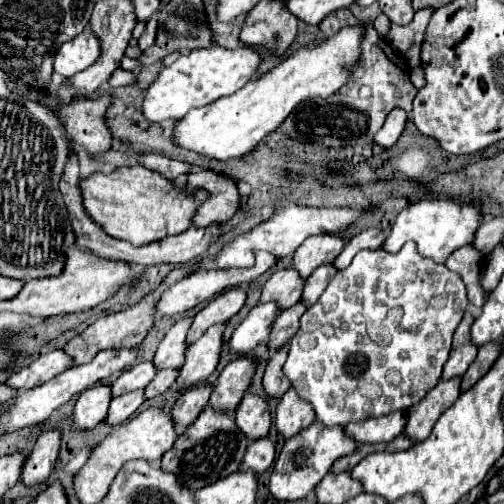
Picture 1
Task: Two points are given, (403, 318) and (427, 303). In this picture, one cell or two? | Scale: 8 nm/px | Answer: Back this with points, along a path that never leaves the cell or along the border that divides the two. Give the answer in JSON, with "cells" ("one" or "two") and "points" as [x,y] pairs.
{"cells":"one","points":[[411,305]]}

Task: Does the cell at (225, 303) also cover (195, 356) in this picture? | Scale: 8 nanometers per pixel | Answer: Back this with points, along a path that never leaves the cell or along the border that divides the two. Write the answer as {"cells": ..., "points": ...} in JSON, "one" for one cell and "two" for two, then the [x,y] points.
{"cells":"two","points":[[187,347],[194,344],[198,338],[201,338],[208,328],[226,324]]}

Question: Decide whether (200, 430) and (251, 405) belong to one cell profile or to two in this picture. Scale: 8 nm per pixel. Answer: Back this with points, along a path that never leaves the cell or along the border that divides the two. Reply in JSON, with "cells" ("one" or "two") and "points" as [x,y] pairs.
{"cells":"two","points":[[234,414],[236,426],[240,429],[240,432],[244,433],[244,436],[249,441]]}

